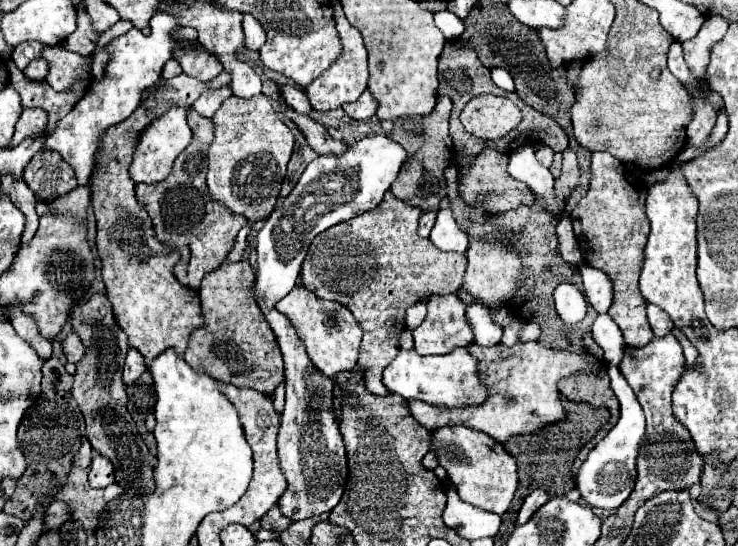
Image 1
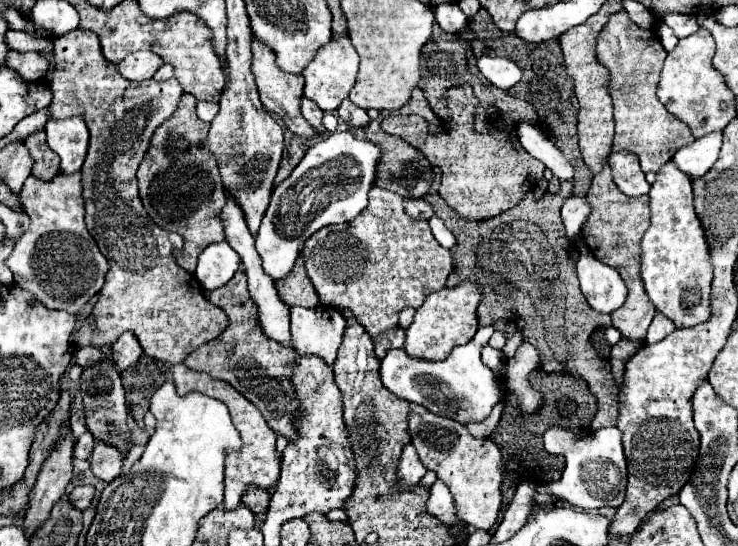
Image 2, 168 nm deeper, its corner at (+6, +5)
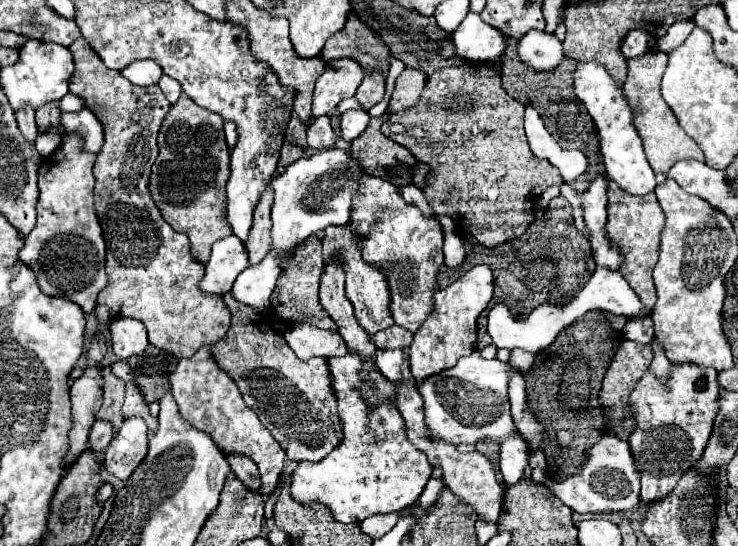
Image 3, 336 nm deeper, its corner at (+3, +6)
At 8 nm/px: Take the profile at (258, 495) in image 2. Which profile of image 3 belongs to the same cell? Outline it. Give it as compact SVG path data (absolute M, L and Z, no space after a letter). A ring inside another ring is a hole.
M229 456L227 458L231 464L231 470L235 472L235 476L251 490L251 492L261 492L261 478L259 478L259 470L257 466L243 456Z

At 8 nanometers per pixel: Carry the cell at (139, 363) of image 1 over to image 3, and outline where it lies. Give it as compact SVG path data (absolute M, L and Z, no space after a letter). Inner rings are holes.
M119 318L109 324L111 330L111 350L117 358L129 360L147 350L147 330L139 320Z

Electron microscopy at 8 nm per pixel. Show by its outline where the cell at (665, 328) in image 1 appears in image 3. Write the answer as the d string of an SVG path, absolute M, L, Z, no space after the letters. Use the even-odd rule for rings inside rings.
M653 338L653 340L651 340L651 348L653 348L653 362L651 362L653 372L655 372L657 376L661 376L661 378L669 376L671 364L669 364L669 360L667 360L667 356L665 356L665 350L661 348L661 342Z

